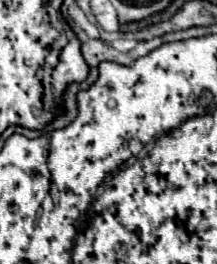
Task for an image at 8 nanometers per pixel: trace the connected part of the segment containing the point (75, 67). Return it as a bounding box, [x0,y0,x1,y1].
[50,26,90,96]

